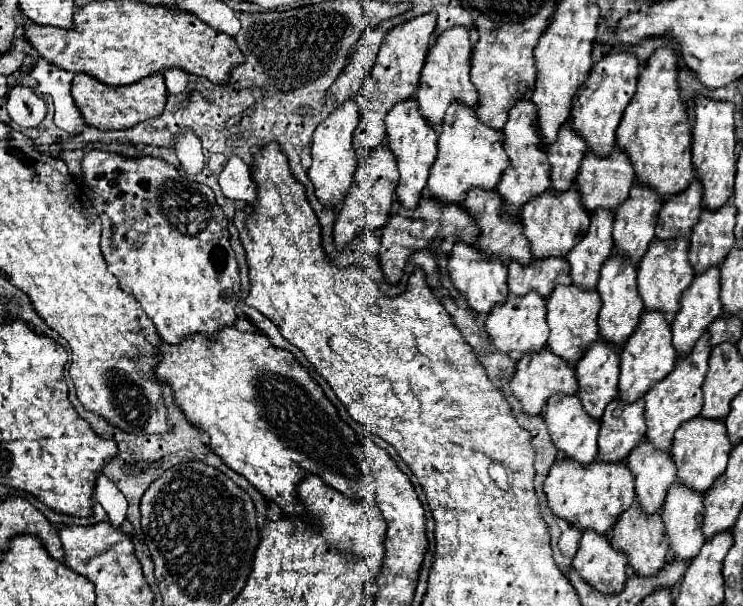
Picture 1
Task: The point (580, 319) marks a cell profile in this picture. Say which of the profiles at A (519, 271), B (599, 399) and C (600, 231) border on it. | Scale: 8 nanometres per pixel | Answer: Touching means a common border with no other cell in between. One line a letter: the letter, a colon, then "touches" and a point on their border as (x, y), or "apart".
A: touches (555, 287)
B: touches (585, 350)
C: touches (583, 288)

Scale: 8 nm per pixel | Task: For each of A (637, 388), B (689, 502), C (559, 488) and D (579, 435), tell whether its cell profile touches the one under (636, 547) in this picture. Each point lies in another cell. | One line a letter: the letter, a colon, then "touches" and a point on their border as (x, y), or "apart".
A: apart
B: touches (664, 527)
C: touches (620, 514)
D: apart

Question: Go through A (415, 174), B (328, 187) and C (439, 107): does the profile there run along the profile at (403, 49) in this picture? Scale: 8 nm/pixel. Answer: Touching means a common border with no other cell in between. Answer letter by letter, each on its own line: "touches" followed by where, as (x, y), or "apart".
A: touches (389, 111)
B: touches (353, 136)
C: touches (420, 72)

